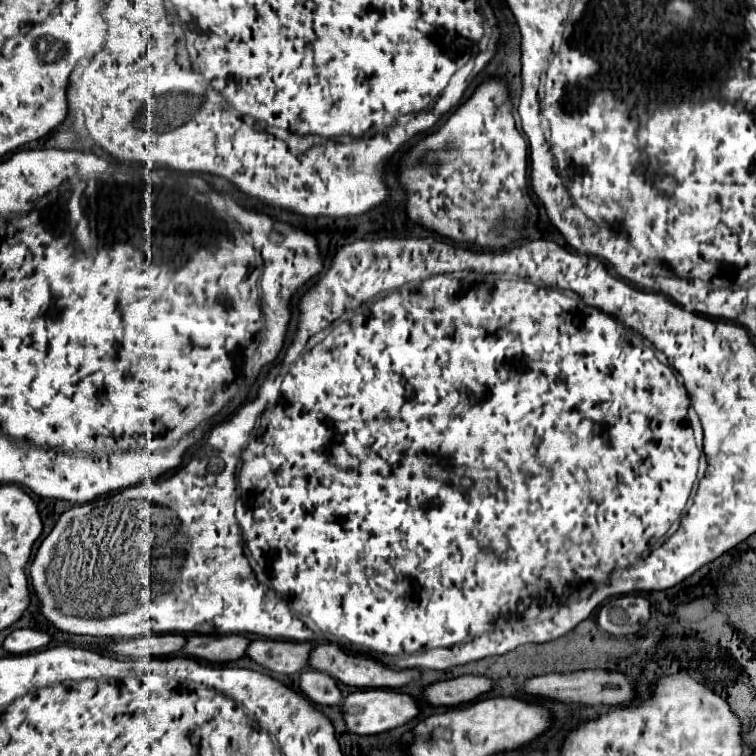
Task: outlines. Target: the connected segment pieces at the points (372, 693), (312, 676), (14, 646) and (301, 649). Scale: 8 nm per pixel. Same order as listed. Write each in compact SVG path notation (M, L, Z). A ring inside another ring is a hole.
M363 690L363 692L353 692L345 698L343 702L343 718L347 722L347 728L355 734L381 734L393 728L399 728L413 720L421 712L421 706L417 698L411 694L401 694L393 690Z
M317 670L301 672L301 690L309 700L319 706L339 706L343 700L337 680Z
M23 628L15 630L9 634L3 642L5 650L11 654L23 654L23 652L33 652L39 648L45 648L51 642L51 636L43 630L33 630L33 628Z
M255 640L251 642L247 656L279 674L295 674L307 668L307 658L313 650L311 642L287 642L287 640Z

